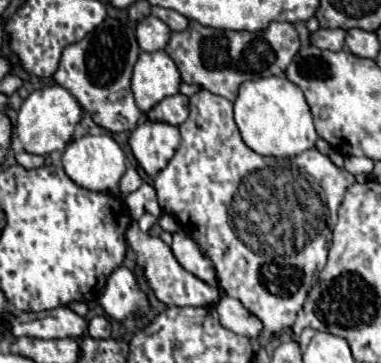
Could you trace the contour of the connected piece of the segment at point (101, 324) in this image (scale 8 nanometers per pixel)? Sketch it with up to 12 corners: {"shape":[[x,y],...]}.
{"shape":[[94,316],[88,324],[92,338],[110,338],[110,322]]}

